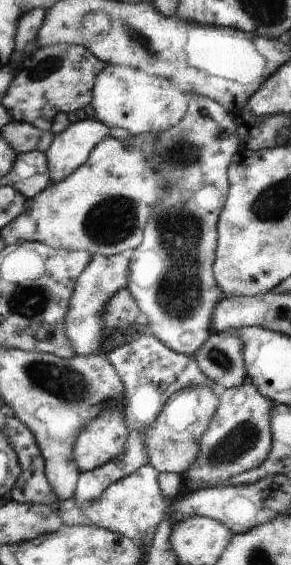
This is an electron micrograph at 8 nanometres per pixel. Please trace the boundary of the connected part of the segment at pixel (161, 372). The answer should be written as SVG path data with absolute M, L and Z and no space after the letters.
M141 333L131 343L125 343L105 356L114 364L124 385L123 416L124 419L127 419L128 441L124 447L123 459L115 458L111 462L107 462L105 466L81 472L74 495L76 504L84 505L85 502L101 498L103 493L115 482L126 478L149 463L144 437L147 428L152 426L167 401L182 389L211 383L194 357L173 351L159 338L153 337L151 333L148 335Z

